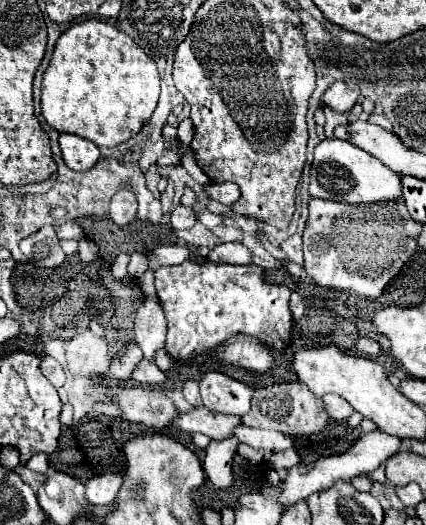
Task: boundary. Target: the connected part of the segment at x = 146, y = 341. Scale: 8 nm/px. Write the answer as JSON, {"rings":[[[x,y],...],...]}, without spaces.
{"rings":[[[146,297],[146,301],[140,305],[134,321],[134,335],[136,345],[142,349],[144,357],[154,361],[156,351],[164,347],[166,339],[166,317],[158,299]]]}

